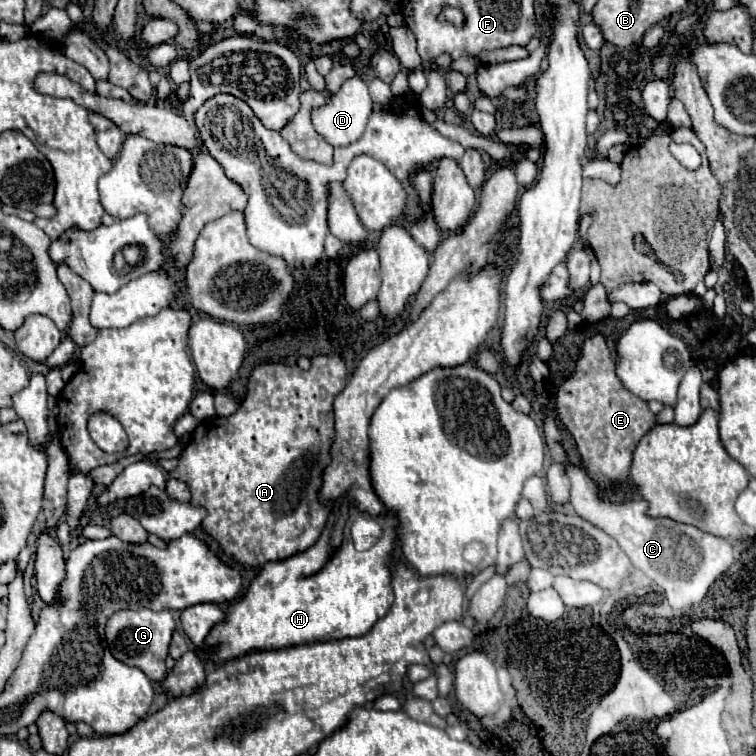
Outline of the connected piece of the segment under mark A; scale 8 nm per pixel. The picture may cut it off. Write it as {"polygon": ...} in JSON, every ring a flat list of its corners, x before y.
{"polygon":[[340,354,334,356,314,356,312,358,312,368,310,370,300,370,298,366,258,366,254,368,252,376,250,376,250,384,248,384,248,392,246,398,240,402,238,410,230,416,214,416,208,418,204,422,200,422,196,426,196,430,192,432,190,442,184,446,184,450,178,456,178,466,168,472,170,478,178,478,182,482,186,482,192,490,192,504,194,506,204,506,206,508,206,518,202,520,202,528,204,532,208,532,222,548,226,554,234,556,240,564,244,566,264,566,266,562,276,562,276,560,284,560,288,556,294,556,298,552,308,550,320,536,328,514,330,514,330,506,326,506,320,500,320,488,322,488,322,474,326,470,326,466,330,464,330,446,336,438,336,430,334,430,334,412,332,412,332,402,336,398,336,394,340,394,346,386,346,362]]}

